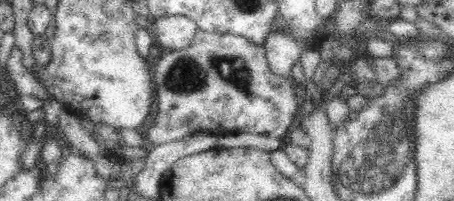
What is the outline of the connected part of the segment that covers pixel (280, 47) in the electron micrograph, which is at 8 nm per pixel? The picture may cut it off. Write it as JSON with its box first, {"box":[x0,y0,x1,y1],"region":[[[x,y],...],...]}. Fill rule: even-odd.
{"box":[263,29,302,78],"region":[[[277,29],[266,37],[263,46],[269,70],[277,76],[289,78],[293,67],[301,61],[302,47],[289,34]]]}

